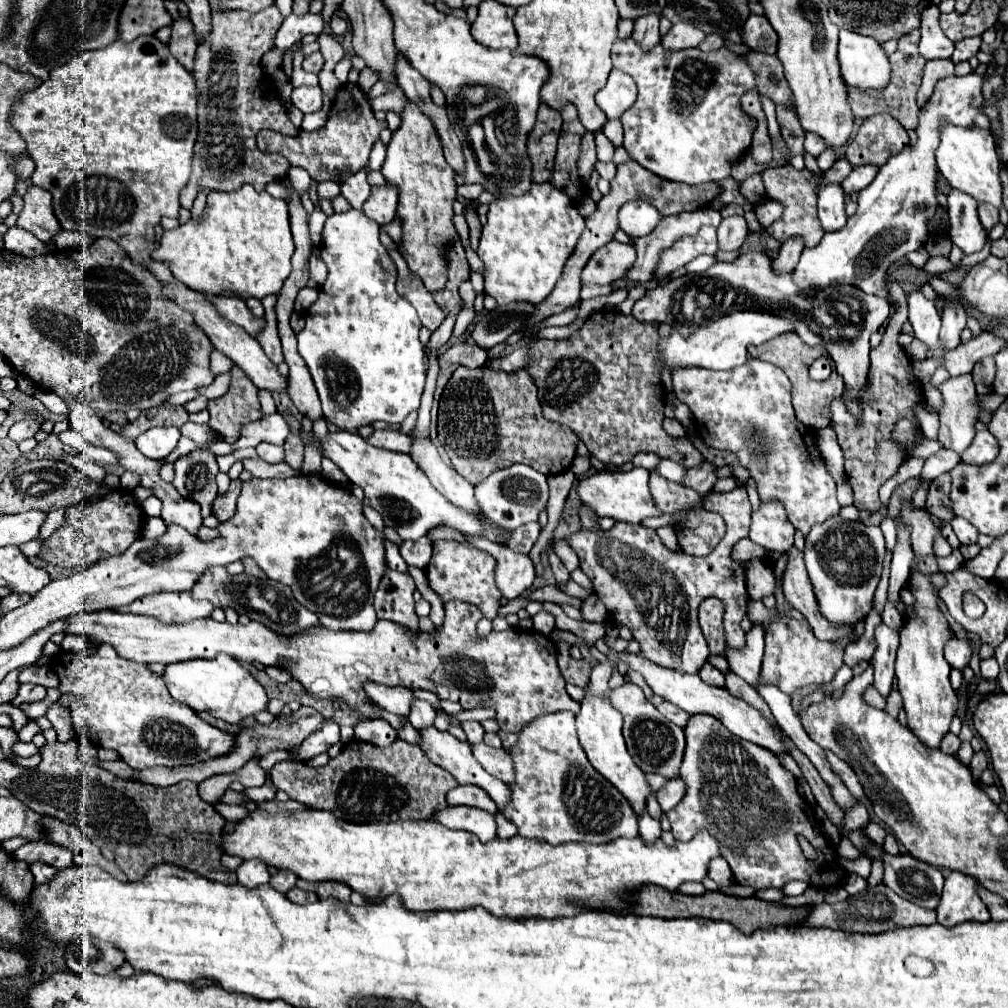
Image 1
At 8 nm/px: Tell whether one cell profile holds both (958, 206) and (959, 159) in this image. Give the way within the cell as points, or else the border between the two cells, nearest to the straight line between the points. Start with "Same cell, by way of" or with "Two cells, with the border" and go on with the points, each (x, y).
Two cells, with the border (952, 187), (970, 194), (978, 201)

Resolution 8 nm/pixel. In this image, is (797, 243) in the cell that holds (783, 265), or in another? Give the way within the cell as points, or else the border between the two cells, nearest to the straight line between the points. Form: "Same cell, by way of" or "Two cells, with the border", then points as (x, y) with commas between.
Same cell, by way of (785, 255)

